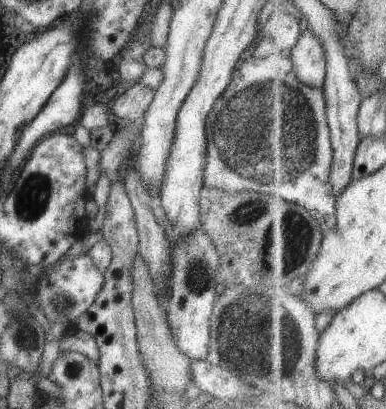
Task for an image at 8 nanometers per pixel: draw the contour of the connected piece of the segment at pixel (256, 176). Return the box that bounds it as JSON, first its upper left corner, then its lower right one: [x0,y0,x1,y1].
[202,52,338,234]

